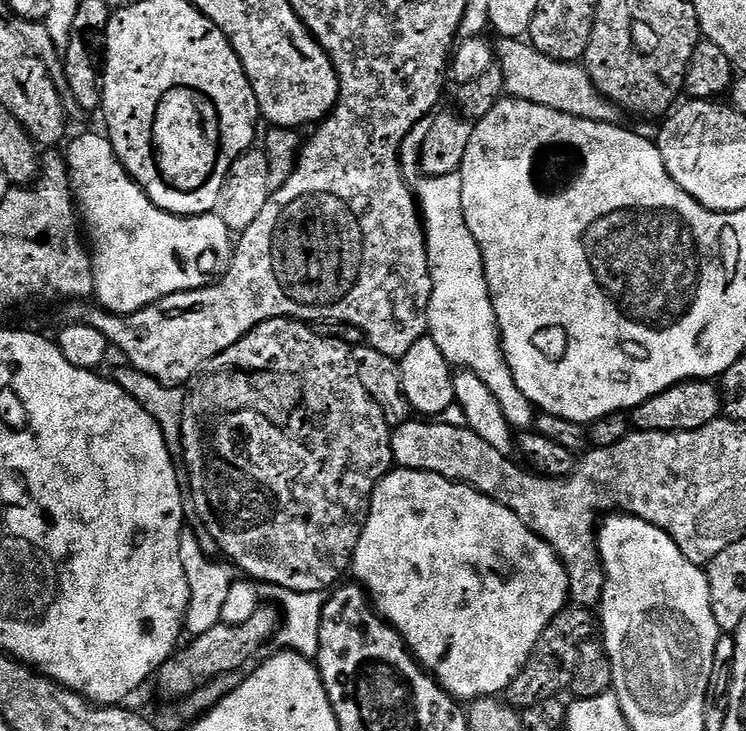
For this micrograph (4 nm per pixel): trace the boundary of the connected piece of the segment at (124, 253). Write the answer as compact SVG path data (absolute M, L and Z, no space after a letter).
M103 131L84 132L70 140L67 141L66 151L68 178L78 216L90 245L95 303L116 316L129 316L175 292L207 288L213 277L221 271L222 262L227 261L234 251L233 237L222 218L215 214L175 216L154 206L154 202L150 202L150 198L124 168L123 162L116 157L111 140Z

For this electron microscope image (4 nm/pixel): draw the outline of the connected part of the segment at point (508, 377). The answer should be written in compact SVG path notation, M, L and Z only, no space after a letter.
M459 172L445 176L424 176L414 184L414 195L420 210L420 219L424 229L424 249L428 252L428 273L432 279L432 293L428 303L428 332L438 350L448 363L465 372L473 372L485 383L490 394L497 398L520 396L514 382L514 374L504 357L500 346L500 327L496 324L496 315L492 299L488 293L488 283L484 277L484 259L470 226L462 214L462 178Z

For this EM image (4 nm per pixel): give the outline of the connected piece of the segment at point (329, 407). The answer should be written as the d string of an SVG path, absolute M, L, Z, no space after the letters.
M287 316L274 318L247 332L237 344L230 346L230 350L213 356L212 361L195 377L191 385L192 392L190 388L184 397L184 413L178 433L178 441L180 440L181 446L184 447L182 471L190 474L190 486L186 489L186 496L190 501L191 511L192 508L196 511L201 526L212 535L213 542L229 556L227 559L237 569L240 567L245 572L245 577L256 582L261 580L264 584L277 584L277 589L285 592L323 593L324 588L331 589L341 579L340 572L349 571L352 551L360 537L362 517L369 500L372 499L372 492L394 464L390 427L382 408L359 384L353 371L349 345L344 345L332 336L323 336L312 328L315 327L299 320L290 320Z

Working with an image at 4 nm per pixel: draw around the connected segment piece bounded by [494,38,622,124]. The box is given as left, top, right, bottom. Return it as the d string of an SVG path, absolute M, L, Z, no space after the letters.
M497 39L494 44L495 59L504 75L504 90L511 99L534 102L562 114L592 120L596 124L620 124L622 110L607 100L594 86L588 72L579 63L567 64L550 58L523 39Z

